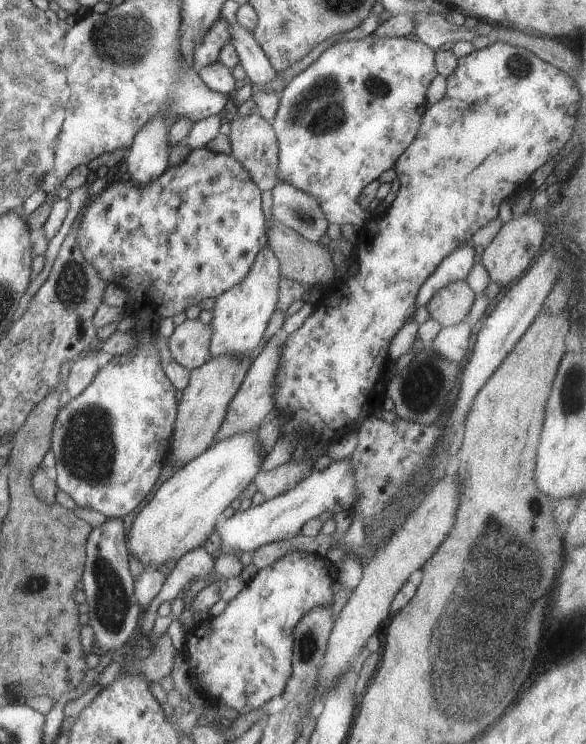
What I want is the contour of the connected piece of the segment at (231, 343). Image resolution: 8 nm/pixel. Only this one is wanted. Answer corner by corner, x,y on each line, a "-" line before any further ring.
268,245
258,252
250,272
242,282
234,288
226,290
216,298
210,320
210,357
234,356
238,360
255,358
263,348
262,340
270,318
278,307
278,292
281,279
280,266
274,252

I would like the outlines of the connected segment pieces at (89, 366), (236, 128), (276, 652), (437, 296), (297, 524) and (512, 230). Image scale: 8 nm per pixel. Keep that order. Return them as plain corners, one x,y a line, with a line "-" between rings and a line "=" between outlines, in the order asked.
94,348
94,350
82,354
80,358
71,363
72,368
68,381
65,383
66,390
64,390
64,396
60,400
60,408
66,406
68,402
72,402
74,398
78,398
92,383
96,374
100,371
100,366
93,360
100,354
100,351
100,348
98,350
=
258,112
244,118
236,116
231,122
231,131
228,139
231,144
231,156
250,174
252,181
260,191
271,190
278,182
279,147
276,132
269,121
=
296,551
276,560
272,566
258,570
244,589
228,601
226,610
207,622
193,625
185,632
183,658
188,662
193,680
198,680
198,690
209,703
233,709
240,715
262,707
272,698
283,694
291,676
293,662
294,628
316,606
331,608
334,604
330,563
320,555
=
456,280
434,292
434,297
430,298
425,307
429,316
436,320
441,328
448,327
462,323
476,297
467,280
=
349,458
330,462
324,470
315,470
280,496
248,510
237,511
234,516
224,520
217,529
221,535
222,555
236,556
239,552
254,552
266,544
286,539
286,536
301,534
306,522
317,518
323,512
332,514
349,510
354,500
354,472
=
525,213
520,218
514,218
503,224
500,232
496,234
494,240
484,250
480,261
490,274
490,281
496,282
498,286
502,287
508,286
510,282
522,277
542,252
546,236
546,226
534,214

